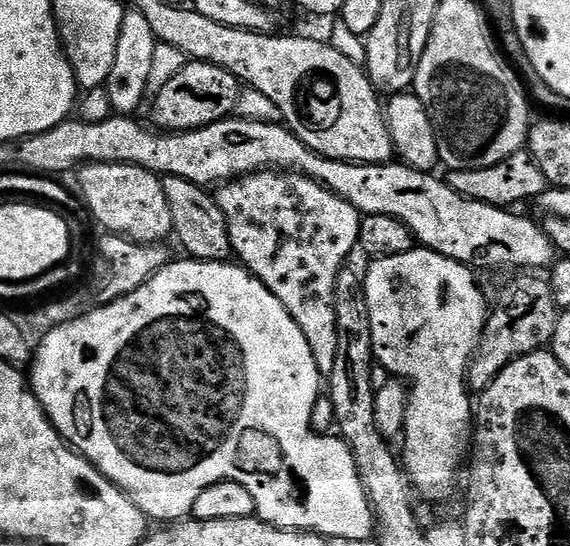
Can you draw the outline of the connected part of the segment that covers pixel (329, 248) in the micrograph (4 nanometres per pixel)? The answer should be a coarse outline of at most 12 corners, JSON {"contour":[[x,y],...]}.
{"contour":[[307,175],[215,188],[235,258],[334,373],[360,212]]}

